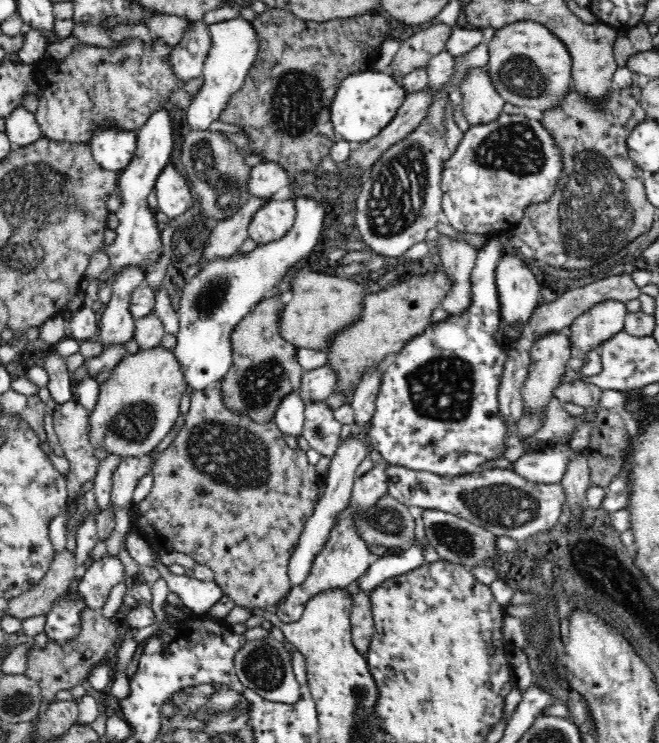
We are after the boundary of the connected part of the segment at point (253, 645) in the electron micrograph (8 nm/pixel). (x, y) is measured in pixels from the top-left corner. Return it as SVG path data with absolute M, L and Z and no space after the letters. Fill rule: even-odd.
M270 633L259 639L245 640L234 653L234 666L240 682L258 696L280 704L294 704L301 690L296 673L292 668L292 649L294 646L285 638L277 640Z

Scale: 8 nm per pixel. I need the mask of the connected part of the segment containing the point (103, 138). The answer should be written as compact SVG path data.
M115 128L98 130L90 142L94 160L104 170L118 173L132 160L136 145L136 132Z

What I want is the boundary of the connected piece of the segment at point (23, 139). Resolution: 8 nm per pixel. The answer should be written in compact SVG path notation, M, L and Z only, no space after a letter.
M16 107L5 118L5 131L13 149L28 146L38 139L42 139L39 124L34 113L24 107Z

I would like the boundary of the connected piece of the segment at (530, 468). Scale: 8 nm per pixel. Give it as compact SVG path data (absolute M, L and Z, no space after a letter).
M554 444L546 449L534 449L524 453L511 468L529 481L556 484L564 474L571 452L568 444Z

